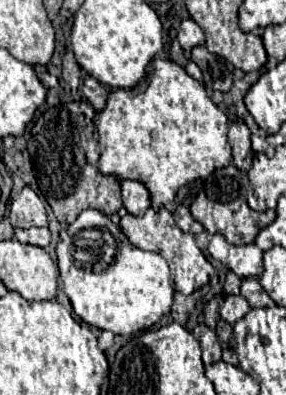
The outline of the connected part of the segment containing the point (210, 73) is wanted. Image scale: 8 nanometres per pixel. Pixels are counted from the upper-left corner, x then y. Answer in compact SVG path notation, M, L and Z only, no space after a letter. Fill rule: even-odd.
M197 45L191 51L191 59L199 65L201 73L203 73L203 81L205 87L209 91L229 91L233 85L233 65L229 61L225 61L219 55L213 55L207 51L205 45Z

